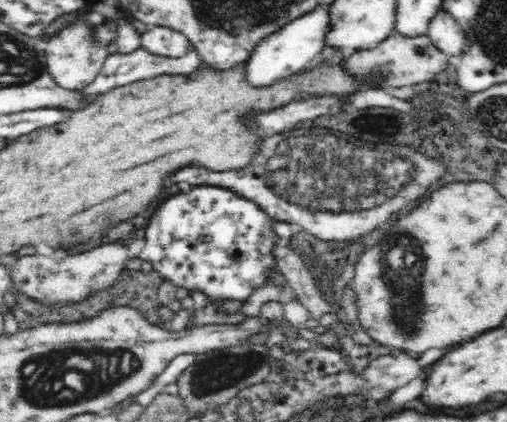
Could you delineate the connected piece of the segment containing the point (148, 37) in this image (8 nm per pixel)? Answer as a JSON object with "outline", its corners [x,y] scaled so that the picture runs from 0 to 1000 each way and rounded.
{"outline":[[[294,64],[278,85],[278,111],[310,133],[357,137],[373,123],[379,104],[363,85],[333,64]]]}

